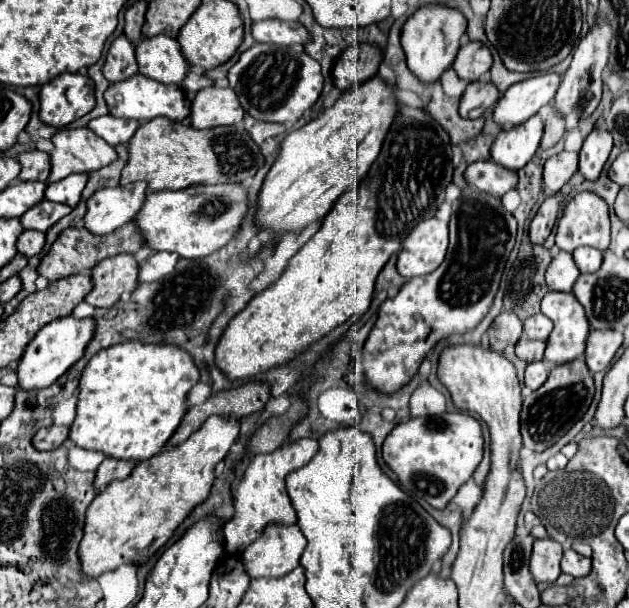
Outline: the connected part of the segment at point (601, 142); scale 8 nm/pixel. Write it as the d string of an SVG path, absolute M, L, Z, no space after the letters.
M593 130L579 152L579 172L583 174L585 180L597 180L599 174L603 172L603 166L609 158L609 152L613 148L613 140L609 132L599 132Z

